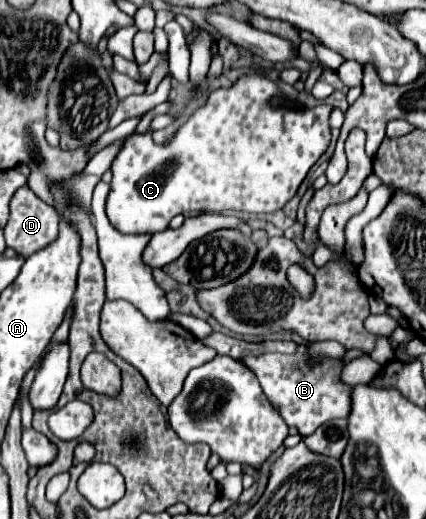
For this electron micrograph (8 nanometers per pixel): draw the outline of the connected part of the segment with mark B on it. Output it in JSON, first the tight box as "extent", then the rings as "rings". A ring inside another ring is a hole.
{"extent":[239,344,351,438],"rings":[[[301,344],[295,354],[249,354],[239,358],[249,370],[255,372],[267,398],[279,408],[283,420],[295,426],[305,438],[321,424],[333,418],[347,418],[351,410],[351,386],[339,380],[343,364],[339,360],[321,360],[313,366],[305,364],[307,346]]]}

